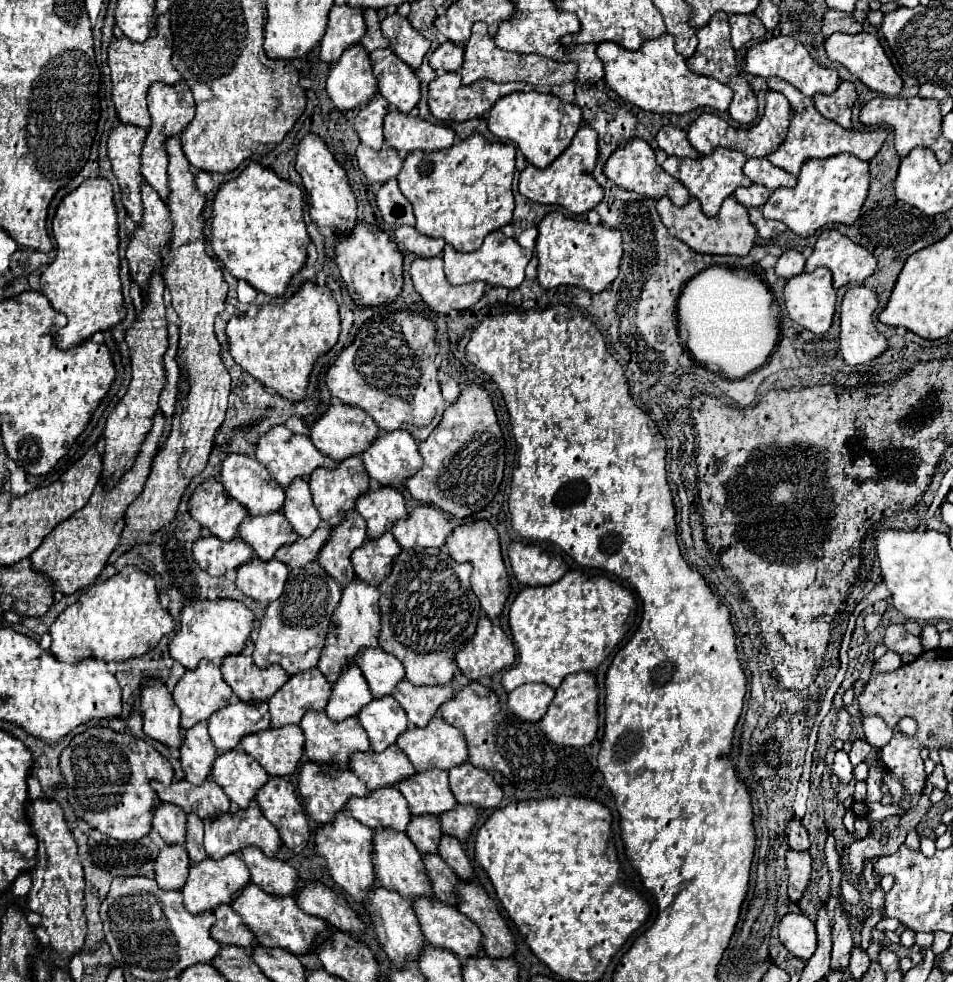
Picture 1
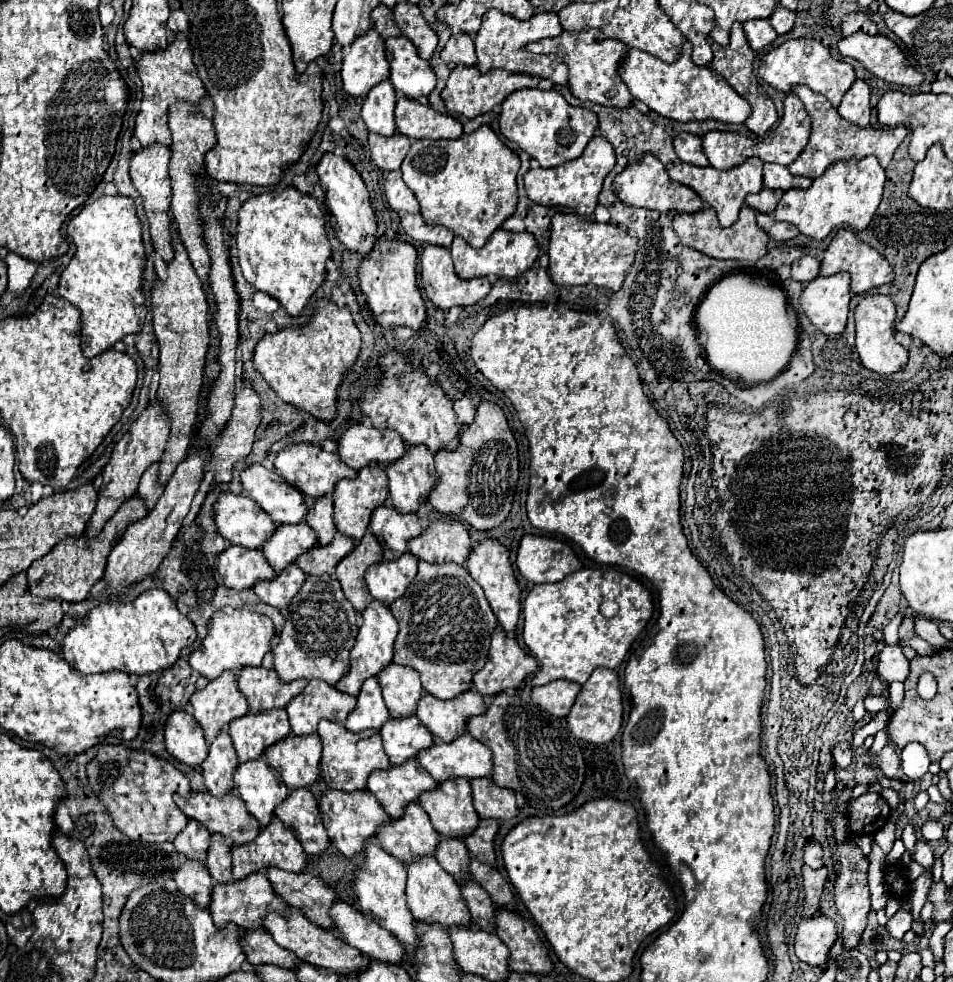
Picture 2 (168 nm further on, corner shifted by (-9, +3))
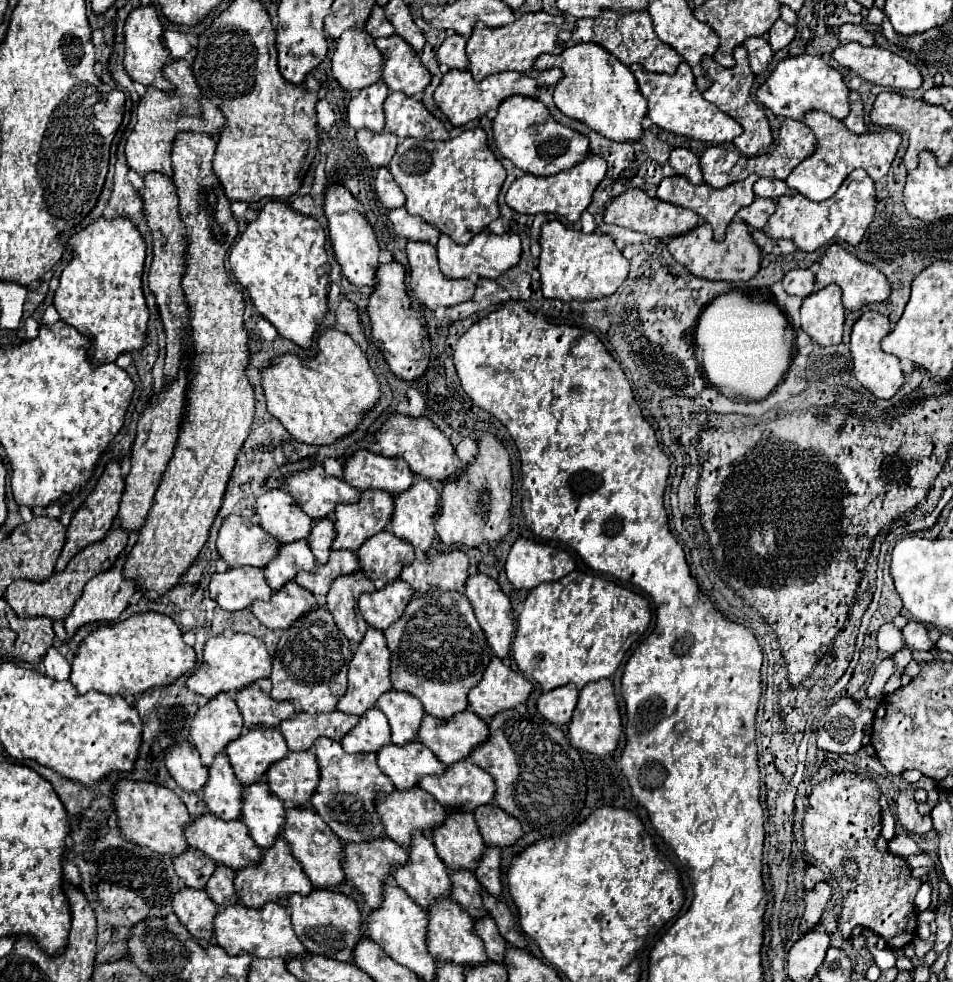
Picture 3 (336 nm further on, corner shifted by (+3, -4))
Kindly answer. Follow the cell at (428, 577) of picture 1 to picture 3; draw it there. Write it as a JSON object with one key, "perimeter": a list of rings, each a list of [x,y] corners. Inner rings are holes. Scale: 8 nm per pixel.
{"perimeter":[[[452,590],[414,594],[402,618],[386,628],[384,634],[392,652],[390,682],[394,690],[410,692],[422,702],[428,714],[442,720],[466,710],[466,696],[470,688],[480,682],[492,650],[486,644],[484,632],[464,594]]]}

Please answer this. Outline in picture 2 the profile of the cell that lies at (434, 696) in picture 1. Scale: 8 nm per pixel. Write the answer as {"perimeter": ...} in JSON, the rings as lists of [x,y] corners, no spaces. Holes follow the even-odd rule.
{"perimeter":[[[466,691],[458,699],[434,699],[434,695],[424,695],[418,703],[416,717],[430,729],[430,733],[444,743],[452,743],[466,731],[466,723],[474,715],[486,711],[486,701],[476,691]]]}

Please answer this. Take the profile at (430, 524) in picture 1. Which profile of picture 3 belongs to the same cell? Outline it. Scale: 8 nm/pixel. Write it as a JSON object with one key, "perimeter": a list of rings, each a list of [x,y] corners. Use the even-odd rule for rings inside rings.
{"perimeter":[[[428,550],[424,558],[416,558],[410,566],[404,566],[400,578],[418,592],[430,588],[462,592],[468,578],[468,556],[462,550]]]}

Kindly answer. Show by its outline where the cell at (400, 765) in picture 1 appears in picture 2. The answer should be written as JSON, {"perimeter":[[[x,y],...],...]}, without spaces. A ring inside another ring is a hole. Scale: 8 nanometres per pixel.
{"perimeter":[[[416,759],[390,771],[374,771],[368,779],[368,791],[394,819],[400,819],[406,805],[418,801],[424,791],[434,791],[436,787],[438,781],[426,775],[426,769]]]}

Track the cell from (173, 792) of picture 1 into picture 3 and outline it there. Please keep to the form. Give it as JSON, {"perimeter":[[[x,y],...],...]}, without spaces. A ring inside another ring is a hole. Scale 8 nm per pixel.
{"perimeter":[[[204,814],[202,818],[194,818],[192,822],[188,822],[184,834],[186,834],[186,840],[188,840],[190,846],[202,850],[214,862],[226,864],[232,870],[254,866],[260,860],[260,854],[262,854],[262,850],[250,838],[242,820],[220,820],[214,814]]]}

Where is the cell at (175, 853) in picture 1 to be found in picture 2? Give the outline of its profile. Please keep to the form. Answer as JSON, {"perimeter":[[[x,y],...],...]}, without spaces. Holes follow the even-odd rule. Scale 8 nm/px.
{"perimeter":[[[184,861],[184,865],[174,873],[174,881],[178,885],[178,891],[190,897],[198,907],[208,907],[212,899],[214,881],[206,869],[204,863]]]}

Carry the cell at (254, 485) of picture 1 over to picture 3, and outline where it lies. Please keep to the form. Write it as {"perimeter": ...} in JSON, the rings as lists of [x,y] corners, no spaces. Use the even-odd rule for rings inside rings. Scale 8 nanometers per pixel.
{"perimeter":[[[282,488],[268,490],[266,494],[258,496],[254,504],[260,526],[278,538],[280,544],[296,542],[310,534],[312,518],[298,508],[300,506],[294,502],[294,498]]]}

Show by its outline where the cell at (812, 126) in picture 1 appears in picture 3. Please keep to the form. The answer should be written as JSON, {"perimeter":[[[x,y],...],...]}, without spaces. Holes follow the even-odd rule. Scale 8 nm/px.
{"perimeter":[[[810,110],[810,114],[804,118],[804,122],[812,128],[812,132],[816,136],[816,150],[812,156],[802,160],[792,170],[792,174],[786,178],[786,184],[816,202],[830,198],[854,168],[864,168],[868,172],[868,176],[874,182],[878,182],[890,170],[890,164],[902,142],[900,134],[894,130],[866,132],[860,136],[852,134],[840,120],[834,120],[828,114],[818,112],[818,110]]]}

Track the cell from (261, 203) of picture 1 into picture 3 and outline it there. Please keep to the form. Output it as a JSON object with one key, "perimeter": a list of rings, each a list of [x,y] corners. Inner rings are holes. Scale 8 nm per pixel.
{"perimeter":[[[272,200],[266,202],[266,206],[258,212],[256,220],[248,222],[238,242],[232,246],[228,258],[236,282],[248,292],[256,310],[278,330],[280,336],[296,342],[302,348],[310,346],[316,328],[320,326],[324,314],[328,312],[326,286],[330,276],[330,264],[328,264],[324,244],[326,244],[326,234],[312,216],[292,210],[286,202]]]}

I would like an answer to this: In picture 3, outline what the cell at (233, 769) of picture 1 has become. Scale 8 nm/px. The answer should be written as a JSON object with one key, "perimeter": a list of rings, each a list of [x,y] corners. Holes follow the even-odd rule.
{"perimeter":[[[262,782],[242,788],[242,822],[260,848],[270,848],[284,826],[284,804]]]}

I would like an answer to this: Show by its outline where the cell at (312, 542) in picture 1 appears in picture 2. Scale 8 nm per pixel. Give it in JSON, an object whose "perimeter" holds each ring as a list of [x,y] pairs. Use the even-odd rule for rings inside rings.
{"perimeter":[[[336,533],[334,543],[330,547],[314,547],[314,551],[306,551],[302,559],[298,559],[298,567],[306,575],[316,575],[322,577],[326,573],[332,573],[334,567],[356,547],[356,541],[350,537],[344,537],[342,533]]]}

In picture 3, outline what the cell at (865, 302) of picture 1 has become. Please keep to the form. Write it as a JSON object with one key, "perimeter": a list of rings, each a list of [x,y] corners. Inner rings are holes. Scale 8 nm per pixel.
{"perimeter":[[[864,312],[852,326],[852,338],[850,338],[850,352],[852,352],[852,362],[854,362],[854,376],[856,380],[870,390],[874,396],[878,398],[892,398],[896,394],[896,390],[902,386],[904,382],[904,374],[900,368],[898,358],[894,358],[892,354],[886,354],[880,348],[880,340],[890,332],[890,322],[884,314],[878,312]]]}

